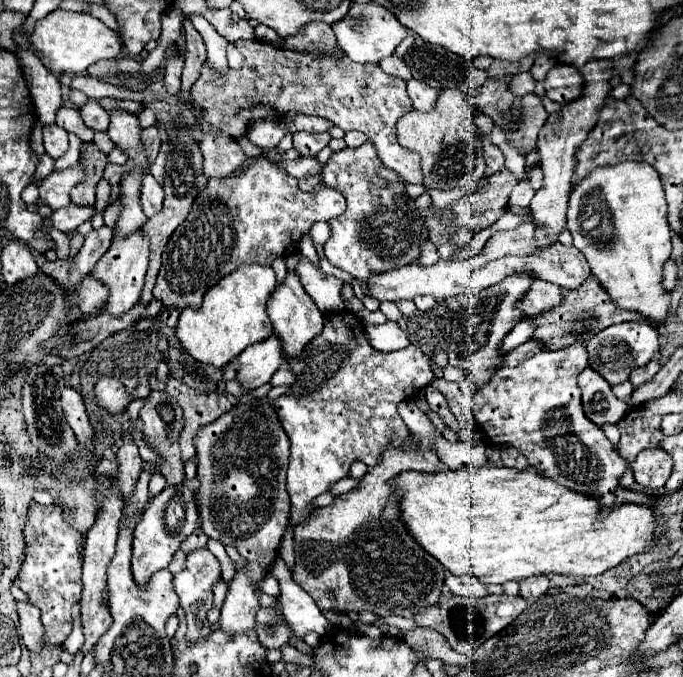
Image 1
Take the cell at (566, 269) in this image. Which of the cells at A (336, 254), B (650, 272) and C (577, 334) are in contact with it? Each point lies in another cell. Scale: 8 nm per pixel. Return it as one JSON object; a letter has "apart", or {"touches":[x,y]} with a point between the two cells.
{"A":{"touches":[390,269]},"B":{"touches":[584,258]},"C":{"touches":[575,288]}}

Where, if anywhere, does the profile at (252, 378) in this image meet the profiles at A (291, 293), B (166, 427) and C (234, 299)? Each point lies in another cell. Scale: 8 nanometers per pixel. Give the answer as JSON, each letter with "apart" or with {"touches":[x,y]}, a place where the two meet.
{"A":{"touches":[280,346]},"B":"apart","C":{"touches":[254,343]}}

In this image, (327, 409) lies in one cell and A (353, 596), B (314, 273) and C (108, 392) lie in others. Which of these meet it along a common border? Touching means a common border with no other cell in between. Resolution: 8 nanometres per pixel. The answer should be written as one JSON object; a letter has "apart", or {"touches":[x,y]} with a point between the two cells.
{"A":{"touches":[382,453]},"B":{"touches":[335,311]},"C":"apart"}

